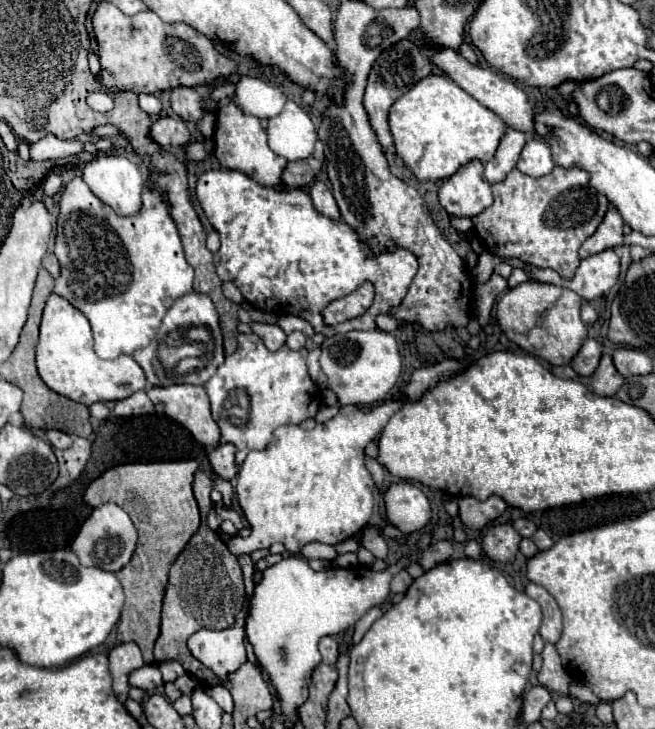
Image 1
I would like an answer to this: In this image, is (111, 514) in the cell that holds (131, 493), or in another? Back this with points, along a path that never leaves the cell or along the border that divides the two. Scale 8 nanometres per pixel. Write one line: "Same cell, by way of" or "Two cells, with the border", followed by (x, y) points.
Two cells, with the border (93, 509), (105, 503), (116, 503), (127, 512), (127, 515), (129, 515), (138, 531), (137, 546), (130, 563), (127, 563), (125, 567), (115, 573)

